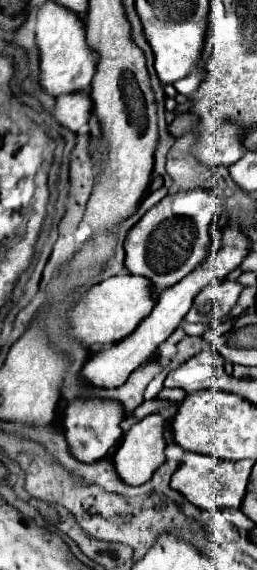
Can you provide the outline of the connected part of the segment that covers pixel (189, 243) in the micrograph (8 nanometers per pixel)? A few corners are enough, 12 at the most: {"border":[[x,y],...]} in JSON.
{"border":[[166,195],[126,235],[126,269],[158,289],[210,253],[222,201]]}

